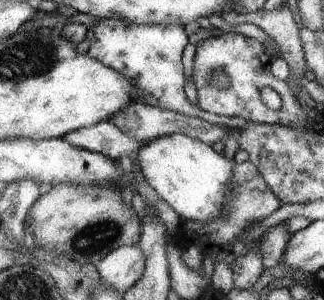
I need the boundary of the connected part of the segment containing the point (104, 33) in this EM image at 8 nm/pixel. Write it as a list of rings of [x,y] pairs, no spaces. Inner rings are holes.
[[[104,19],[87,30],[86,40],[90,48],[86,55],[131,80],[134,87],[133,98],[138,103],[160,107],[215,125],[224,125],[240,131],[245,129],[251,121],[242,117],[227,117],[203,111],[198,105],[190,104],[186,98],[182,51],[187,44],[187,38],[184,27],[180,25],[137,25],[124,19]]]

